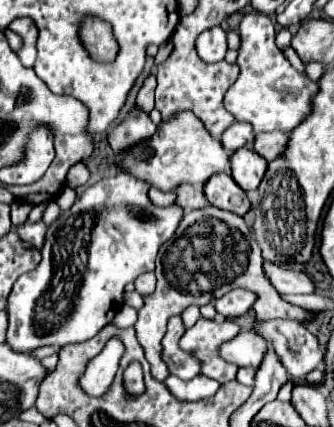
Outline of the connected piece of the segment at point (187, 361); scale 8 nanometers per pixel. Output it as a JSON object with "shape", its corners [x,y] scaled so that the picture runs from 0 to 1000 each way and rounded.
{"shape":[[[536,738],[512,742],[506,761],[500,761],[500,780],[482,799],[482,808],[488,808],[482,841],[500,850],[512,878],[530,878],[536,888],[560,892],[560,888],[578,888],[584,878],[596,878],[596,845],[536,813],[536,794],[542,794],[548,775],[554,775],[554,761],[548,761],[542,742]]]}

